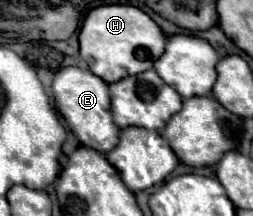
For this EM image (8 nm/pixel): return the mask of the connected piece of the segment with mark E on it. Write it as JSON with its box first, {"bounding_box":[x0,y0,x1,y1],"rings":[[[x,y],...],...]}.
{"bounding_box":[52,66,120,154],"rings":[[[68,66],[68,68],[62,68],[56,72],[52,92],[54,92],[54,100],[56,100],[60,114],[64,116],[70,130],[76,134],[76,138],[84,146],[106,154],[118,144],[120,128],[112,122],[108,84],[102,78],[96,78],[90,70],[84,70],[78,66]]]}

